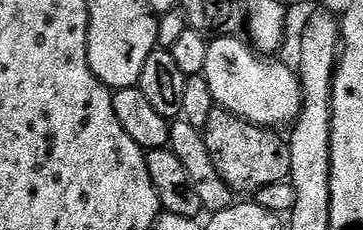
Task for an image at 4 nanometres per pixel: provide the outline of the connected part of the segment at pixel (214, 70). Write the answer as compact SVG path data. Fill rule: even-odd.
M215 36L207 43L202 76L213 92L216 107L258 126L283 128L294 123L303 106L299 76L283 62L256 52L239 36Z

